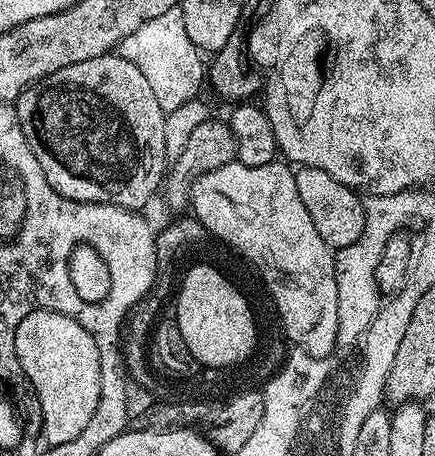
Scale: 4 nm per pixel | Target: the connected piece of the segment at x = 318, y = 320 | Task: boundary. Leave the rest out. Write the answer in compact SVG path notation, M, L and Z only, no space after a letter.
M239 161L227 163L196 181L190 196L190 211L220 243L231 248L237 256L245 255L256 266L259 282L270 285L275 291L276 302L283 311L282 323L290 333L288 343L315 359L330 355L338 337L336 256L333 248L322 241L318 229L314 229L314 220L306 205L302 205L302 197L298 197L295 170L284 161L257 167L242 165Z

